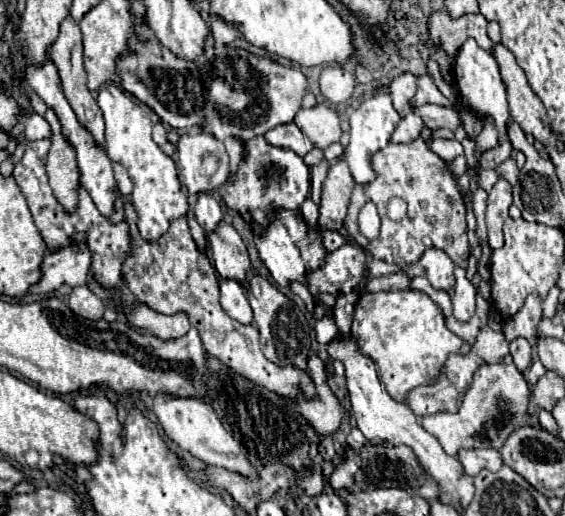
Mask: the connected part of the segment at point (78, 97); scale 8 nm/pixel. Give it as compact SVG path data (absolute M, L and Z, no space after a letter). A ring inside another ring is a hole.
M67 16L63 22L61 22L61 30L59 30L59 36L57 40L53 42L51 46L51 58L55 62L55 66L59 68L59 76L61 76L61 82L63 82L63 90L65 90L65 98L69 100L71 108L75 110L79 122L93 134L93 140L103 144L105 142L105 122L101 118L101 108L97 106L93 94L87 90L87 74L85 74L85 68L83 68L83 44L81 44L81 30L79 30L79 24Z

